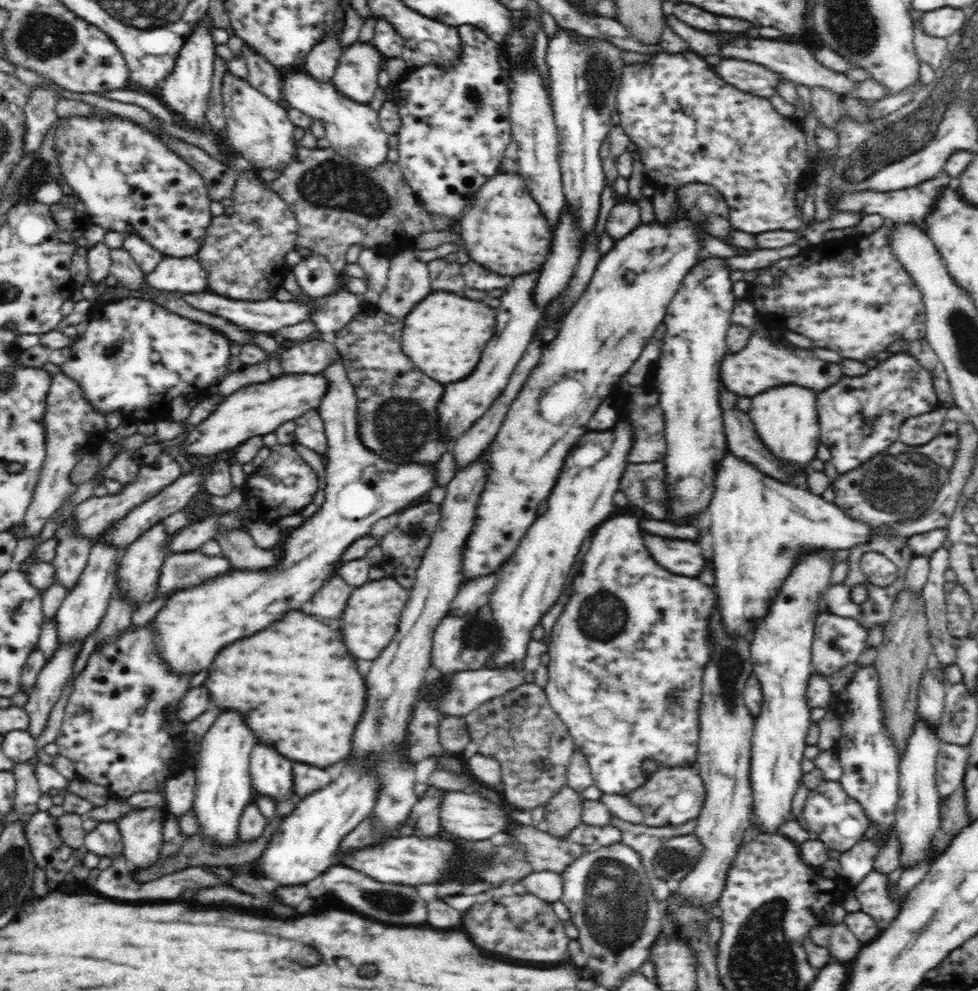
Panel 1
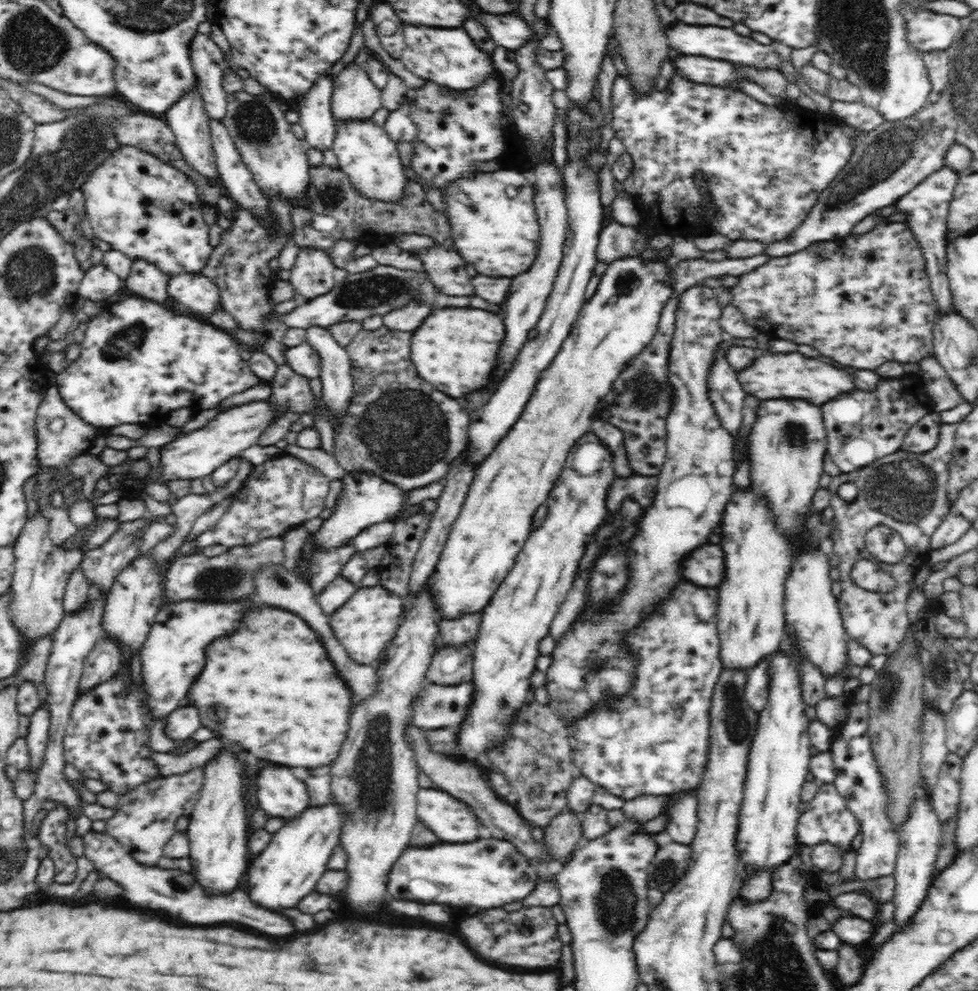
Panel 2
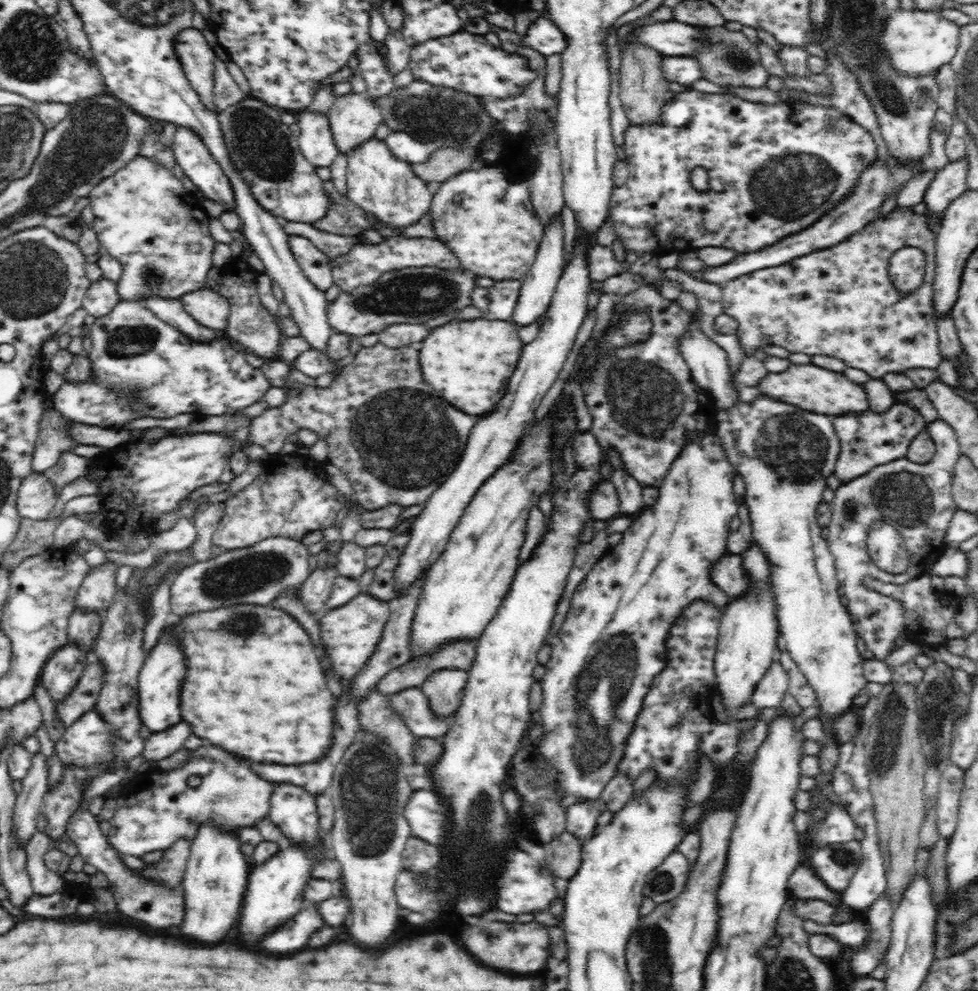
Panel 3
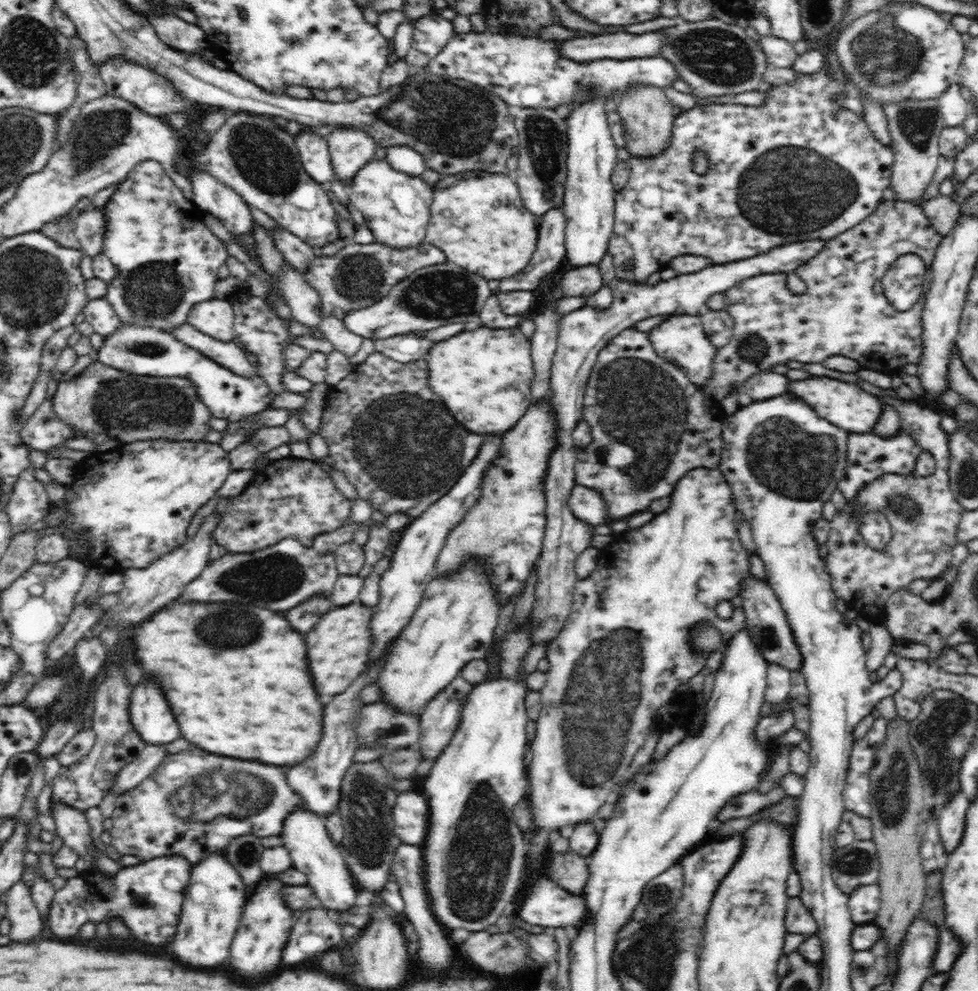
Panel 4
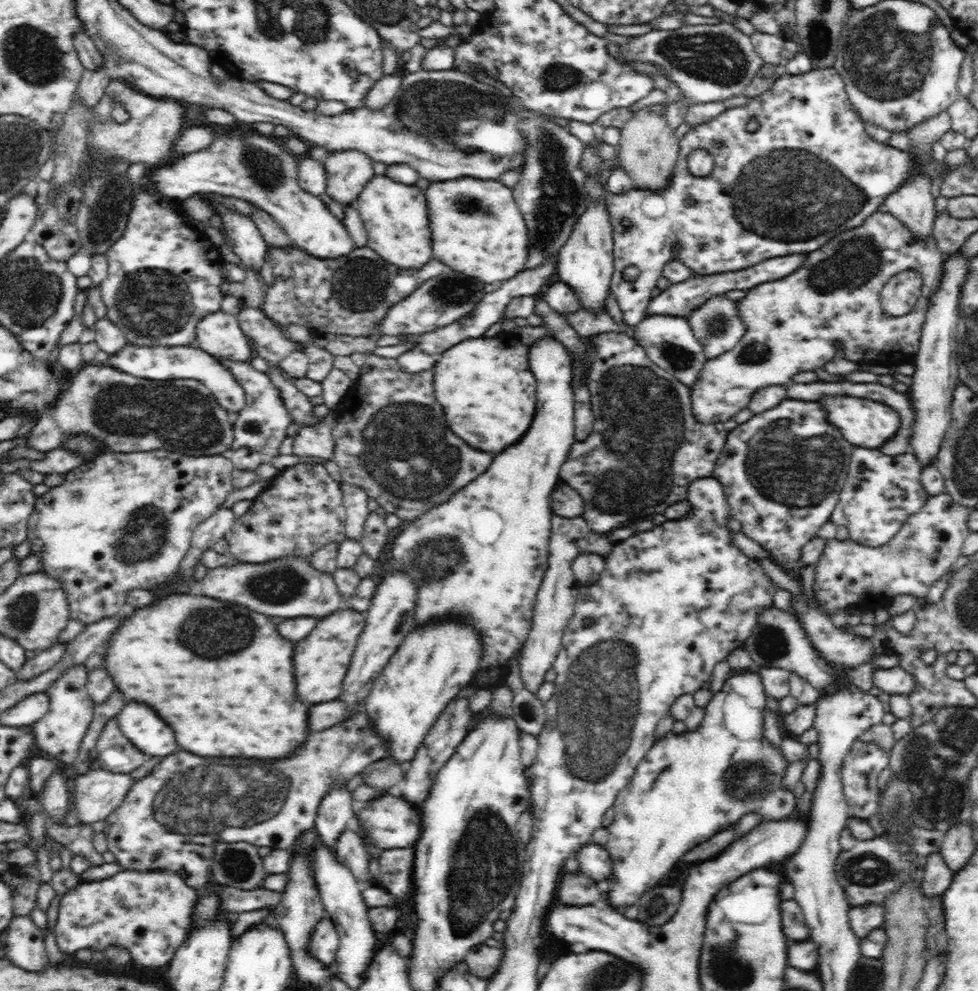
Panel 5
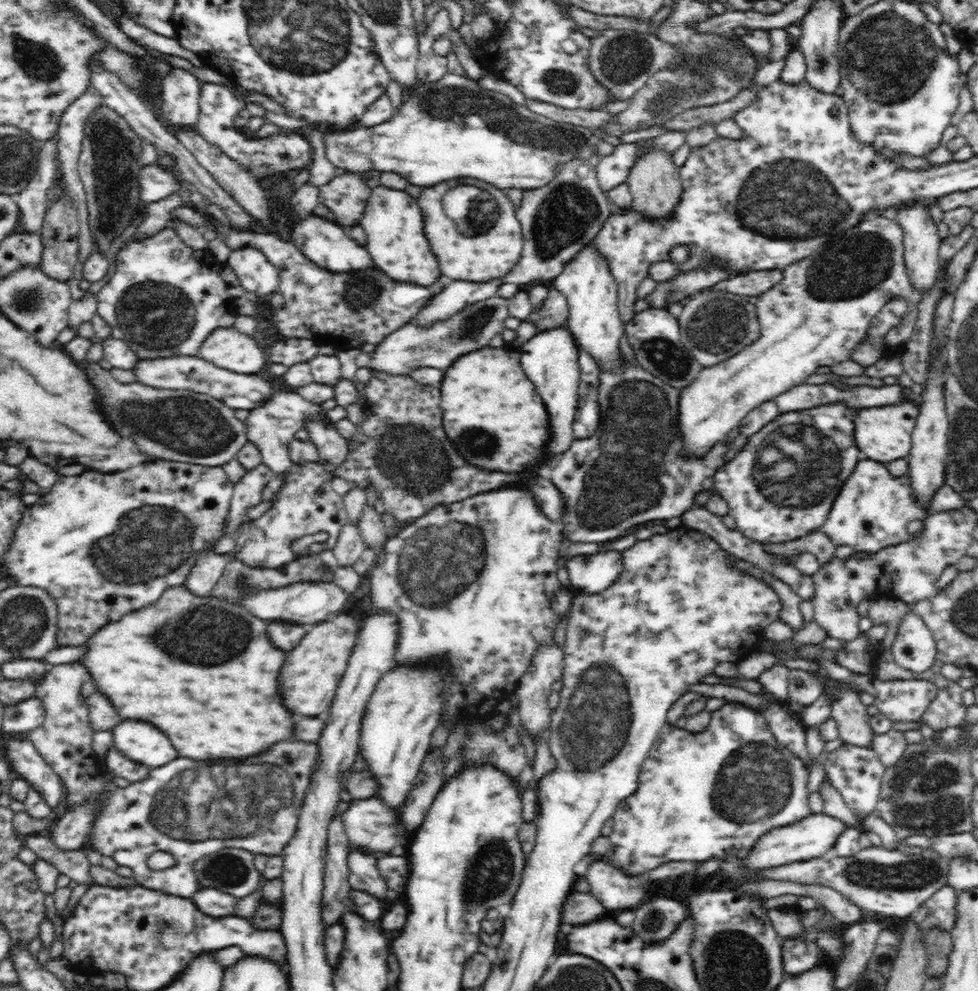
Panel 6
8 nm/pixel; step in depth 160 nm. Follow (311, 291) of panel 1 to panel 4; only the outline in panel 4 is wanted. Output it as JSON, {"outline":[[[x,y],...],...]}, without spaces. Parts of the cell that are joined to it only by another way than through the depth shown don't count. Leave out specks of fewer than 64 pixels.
{"outline":[[[283,227],[268,230],[274,237],[274,244],[280,254],[298,270],[306,270],[308,263],[316,256],[315,249],[302,242],[295,234],[292,234]]]}

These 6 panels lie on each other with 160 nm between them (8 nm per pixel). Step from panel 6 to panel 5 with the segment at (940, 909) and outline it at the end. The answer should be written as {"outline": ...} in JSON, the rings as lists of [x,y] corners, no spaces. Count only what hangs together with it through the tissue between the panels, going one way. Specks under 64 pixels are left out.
{"outline":[[[932,852],[930,856],[923,858],[923,880],[920,887],[926,899],[932,896],[943,896],[950,888],[953,878],[954,873],[944,862],[940,852]]]}

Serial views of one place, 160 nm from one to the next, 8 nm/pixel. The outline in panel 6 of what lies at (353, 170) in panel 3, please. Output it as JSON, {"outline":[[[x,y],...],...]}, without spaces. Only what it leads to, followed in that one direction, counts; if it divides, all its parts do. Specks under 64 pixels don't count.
{"outline":[[[379,185],[371,190],[362,212],[361,227],[365,230],[366,250],[377,268],[392,280],[409,282],[418,286],[432,286],[440,278],[440,266],[424,234],[424,223],[418,202],[402,190],[392,190]]]}

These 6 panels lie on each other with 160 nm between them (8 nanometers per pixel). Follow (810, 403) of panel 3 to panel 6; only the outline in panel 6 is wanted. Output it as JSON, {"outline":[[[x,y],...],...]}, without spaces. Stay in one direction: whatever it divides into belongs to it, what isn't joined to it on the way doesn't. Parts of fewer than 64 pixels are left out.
{"outline":[[[900,403],[896,405],[862,408],[856,414],[856,424],[854,424],[854,442],[857,448],[863,452],[870,460],[876,462],[892,462],[898,458],[907,458],[912,446],[912,430],[916,426],[918,418],[918,405],[912,403]]]}

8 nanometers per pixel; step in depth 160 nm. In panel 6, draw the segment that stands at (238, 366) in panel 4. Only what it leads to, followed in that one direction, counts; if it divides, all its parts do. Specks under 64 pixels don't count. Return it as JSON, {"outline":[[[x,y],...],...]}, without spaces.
{"outline":[[[275,390],[275,394],[265,403],[248,410],[249,415],[244,421],[248,442],[252,442],[260,449],[263,466],[274,475],[287,474],[292,466],[288,455],[288,444],[294,439],[298,430],[304,429],[304,420],[321,420],[325,424],[331,424],[324,409],[318,403],[310,402],[300,396],[295,390]]]}

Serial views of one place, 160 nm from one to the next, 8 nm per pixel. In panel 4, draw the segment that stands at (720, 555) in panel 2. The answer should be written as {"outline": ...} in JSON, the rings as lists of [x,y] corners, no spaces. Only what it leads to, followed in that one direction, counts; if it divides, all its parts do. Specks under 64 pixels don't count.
{"outline":[[[750,576],[740,582],[742,590],[739,597],[742,598],[742,609],[746,617],[748,634],[758,652],[769,664],[779,664],[788,671],[800,671],[802,667],[802,653],[798,651],[798,645],[792,635],[792,627],[788,623],[786,612],[782,609],[774,589],[767,581],[762,581]]]}

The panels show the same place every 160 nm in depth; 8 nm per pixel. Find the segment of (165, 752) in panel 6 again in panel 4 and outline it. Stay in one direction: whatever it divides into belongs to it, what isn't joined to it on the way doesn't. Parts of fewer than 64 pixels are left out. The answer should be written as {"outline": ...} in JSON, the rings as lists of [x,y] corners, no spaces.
{"outline":[[[152,680],[132,688],[129,699],[131,723],[145,744],[170,744],[180,738],[176,718],[170,712],[162,690]]]}

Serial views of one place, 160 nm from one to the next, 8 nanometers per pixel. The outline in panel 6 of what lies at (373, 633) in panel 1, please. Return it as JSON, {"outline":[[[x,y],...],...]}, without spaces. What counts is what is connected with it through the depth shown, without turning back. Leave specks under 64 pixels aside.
{"outline":[[[347,612],[335,614],[329,620],[317,624],[308,628],[308,634],[302,638],[302,642],[286,654],[286,662],[278,678],[284,706],[292,714],[300,716],[318,716],[329,711],[357,641],[358,624]]]}

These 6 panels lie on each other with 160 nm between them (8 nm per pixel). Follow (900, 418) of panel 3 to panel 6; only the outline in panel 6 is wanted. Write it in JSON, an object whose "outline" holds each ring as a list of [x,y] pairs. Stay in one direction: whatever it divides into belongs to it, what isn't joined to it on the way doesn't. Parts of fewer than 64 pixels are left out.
{"outline":[[[869,458],[860,460],[842,485],[838,496],[834,499],[827,519],[818,529],[818,533],[824,533],[836,547],[848,546],[853,550],[858,550],[858,554],[878,553],[884,548],[912,541],[914,536],[908,534],[906,529],[908,528],[908,522],[911,520],[922,520],[929,512],[928,506],[921,506],[922,502],[915,500],[910,483],[911,480],[907,474],[896,478],[890,474],[890,471],[882,462],[876,462]]]}

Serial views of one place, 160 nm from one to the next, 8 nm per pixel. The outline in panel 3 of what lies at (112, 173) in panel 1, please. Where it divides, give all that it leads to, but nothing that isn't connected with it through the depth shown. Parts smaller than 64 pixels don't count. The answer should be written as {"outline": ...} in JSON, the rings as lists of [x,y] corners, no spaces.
{"outline":[[[140,154],[136,156],[134,160],[130,160],[124,168],[120,168],[116,174],[108,176],[106,180],[102,180],[100,184],[96,185],[93,192],[88,196],[94,213],[92,228],[96,231],[99,245],[103,249],[103,252],[113,256],[122,265],[123,271],[120,278],[117,280],[119,300],[143,301],[146,296],[180,299],[184,294],[188,294],[188,292],[194,292],[194,290],[200,290],[200,288],[207,286],[206,278],[208,278],[208,272],[210,272],[210,269],[213,267],[212,252],[214,252],[214,244],[216,244],[214,237],[212,237],[212,233],[210,233],[210,223],[207,222],[209,215],[203,209],[202,200],[191,191],[188,191],[184,187],[183,182],[178,180],[177,176],[174,176],[173,173],[157,161],[146,158]]]}

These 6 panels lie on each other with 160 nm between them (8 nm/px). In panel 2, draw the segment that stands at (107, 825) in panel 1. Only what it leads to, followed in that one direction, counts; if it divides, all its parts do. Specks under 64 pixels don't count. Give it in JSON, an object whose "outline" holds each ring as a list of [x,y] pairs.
{"outline":[[[88,831],[82,836],[85,848],[85,856],[92,862],[98,872],[106,874],[106,878],[114,880],[123,888],[122,898],[128,900],[130,906],[150,910],[156,914],[164,914],[170,918],[180,918],[180,922],[186,924],[216,924],[216,922],[232,922],[242,924],[258,934],[270,936],[270,938],[288,938],[296,934],[296,928],[288,918],[282,914],[276,914],[266,908],[258,908],[252,902],[249,894],[238,888],[230,894],[218,894],[210,896],[205,888],[194,878],[194,875],[180,869],[162,869],[158,866],[144,866],[136,862],[122,845],[106,832]]]}

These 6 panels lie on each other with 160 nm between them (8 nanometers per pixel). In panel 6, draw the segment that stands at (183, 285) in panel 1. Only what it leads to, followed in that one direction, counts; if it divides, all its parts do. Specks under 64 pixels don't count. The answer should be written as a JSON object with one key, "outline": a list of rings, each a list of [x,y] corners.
{"outline":[[[233,326],[216,329],[202,343],[200,358],[238,374],[264,375],[264,349],[253,337],[240,334]]]}

